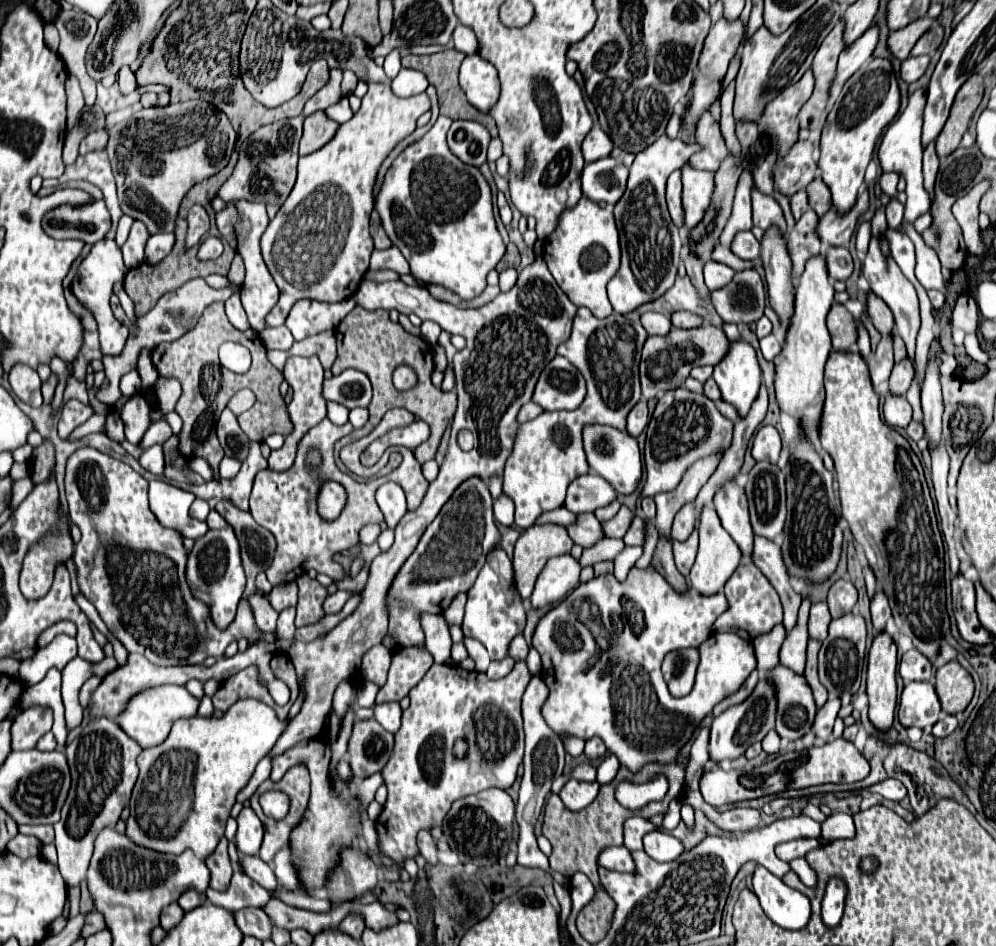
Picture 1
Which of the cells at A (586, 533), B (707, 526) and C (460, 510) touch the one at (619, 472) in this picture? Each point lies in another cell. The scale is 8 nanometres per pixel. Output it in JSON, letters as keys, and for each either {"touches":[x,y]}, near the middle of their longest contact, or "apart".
{"A":"apart","B":"apart","C":"apart"}

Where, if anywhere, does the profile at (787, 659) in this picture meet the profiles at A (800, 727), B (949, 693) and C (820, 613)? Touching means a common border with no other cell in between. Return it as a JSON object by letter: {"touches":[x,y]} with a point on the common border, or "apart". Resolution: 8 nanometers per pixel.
{"A":{"touches":[791,670]},"B":"apart","C":{"touches":[807,620]}}

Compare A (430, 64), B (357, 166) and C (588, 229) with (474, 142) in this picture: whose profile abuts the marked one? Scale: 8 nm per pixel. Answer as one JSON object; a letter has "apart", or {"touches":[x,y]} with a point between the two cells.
{"A":{"touches":[476,122]},"B":"apart","C":"apart"}

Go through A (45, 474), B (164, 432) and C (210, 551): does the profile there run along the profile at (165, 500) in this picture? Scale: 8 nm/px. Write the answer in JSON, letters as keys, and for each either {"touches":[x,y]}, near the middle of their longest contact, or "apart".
{"A":"apart","B":"apart","C":{"touches":[206,531]}}

